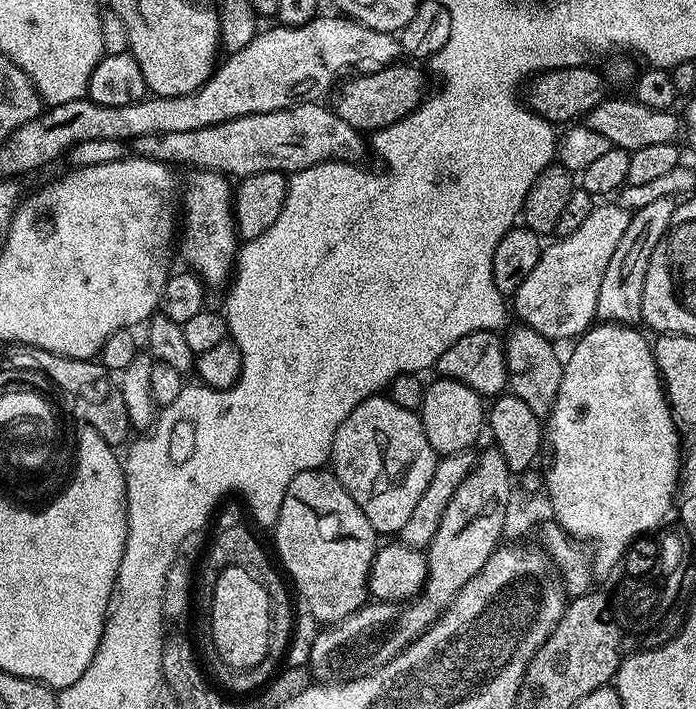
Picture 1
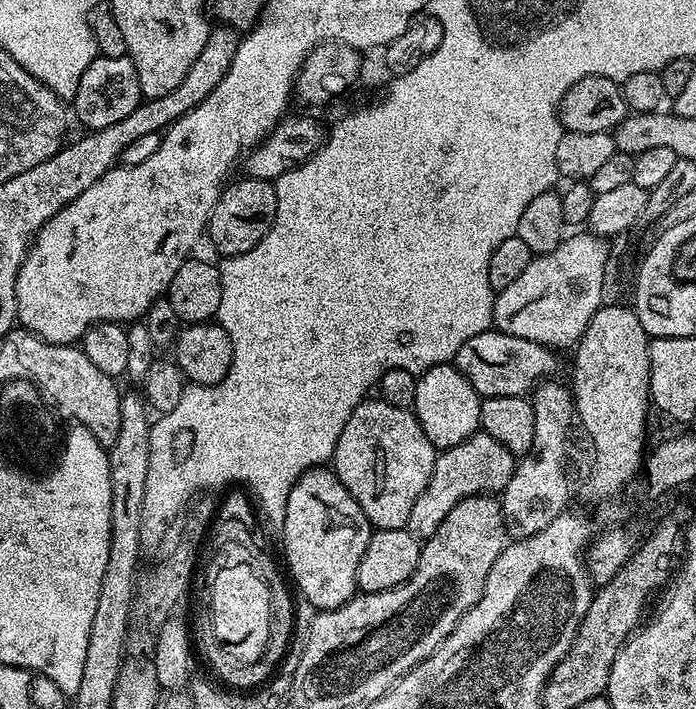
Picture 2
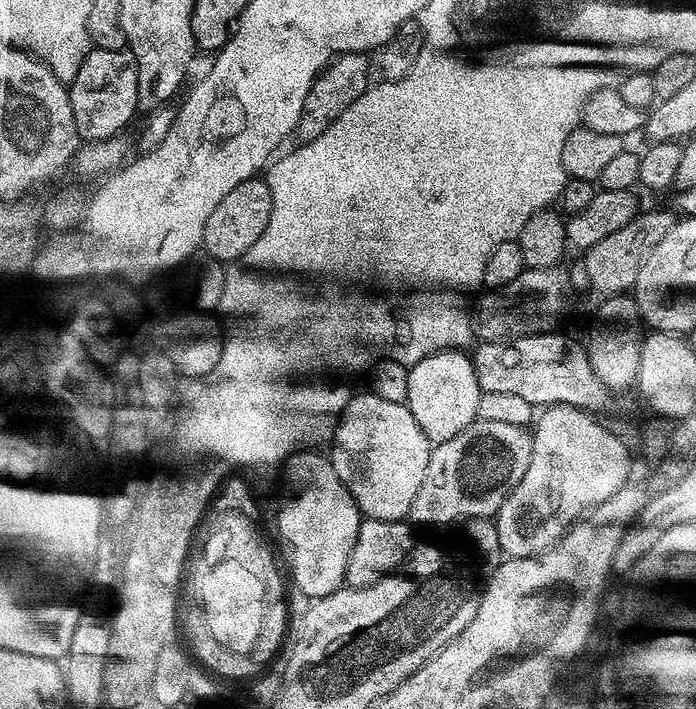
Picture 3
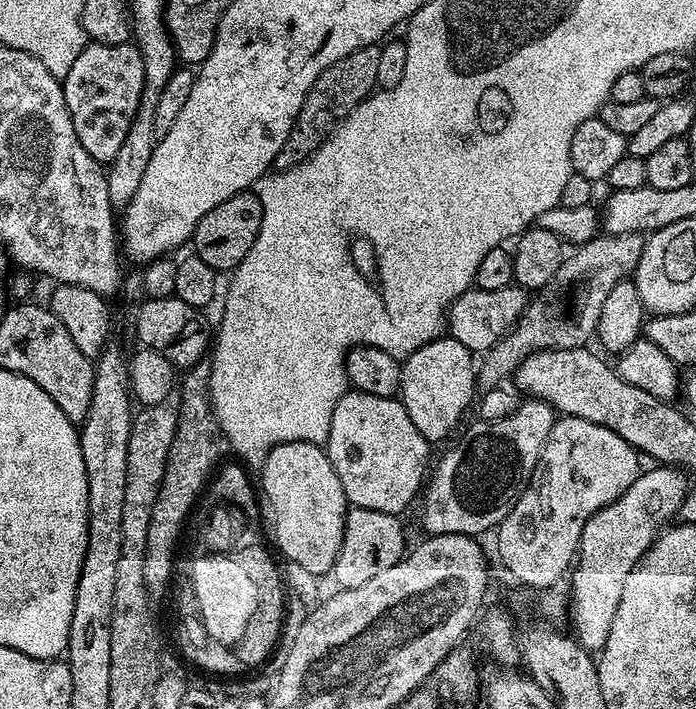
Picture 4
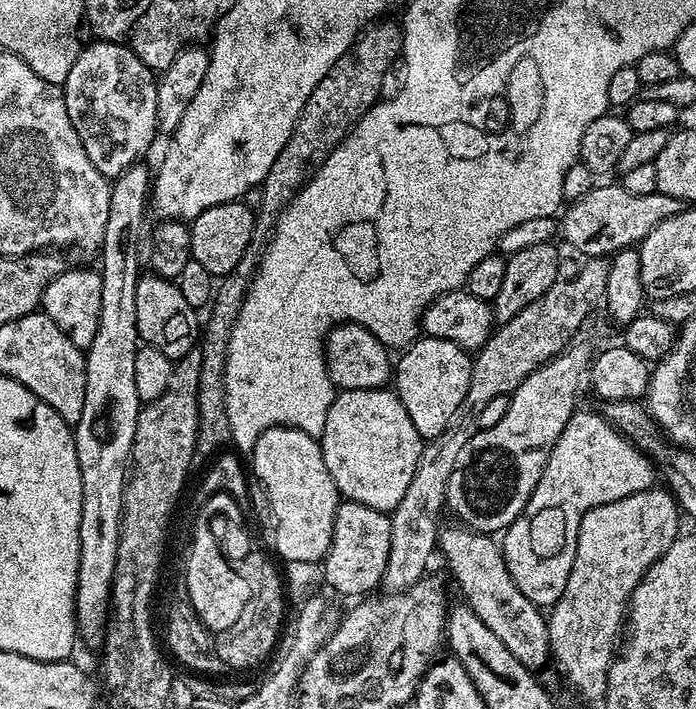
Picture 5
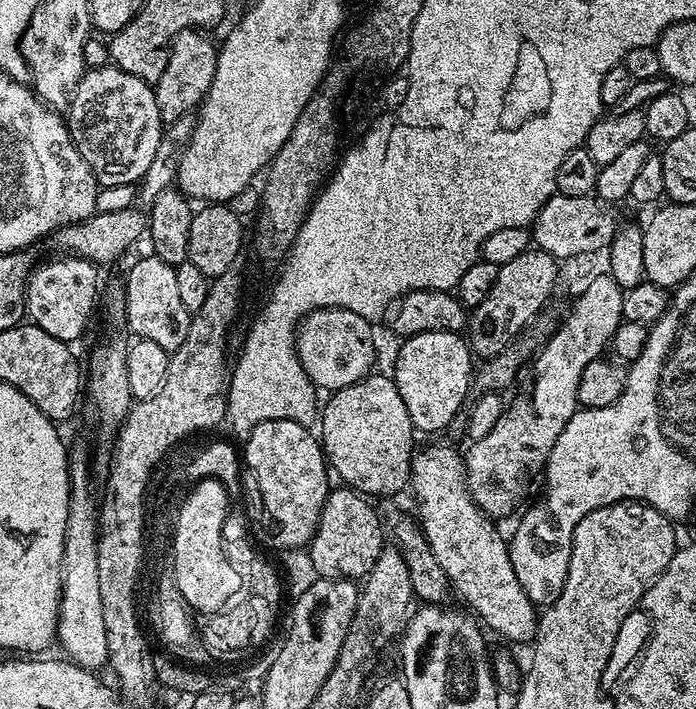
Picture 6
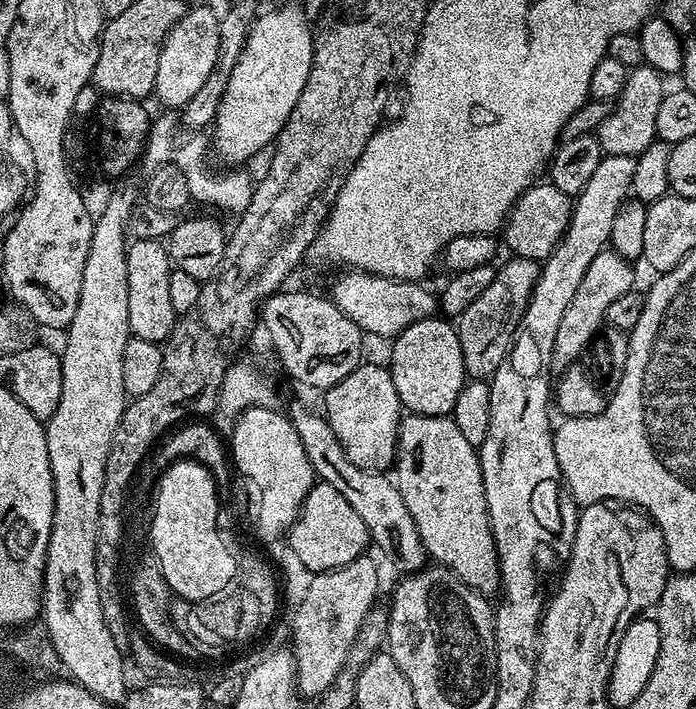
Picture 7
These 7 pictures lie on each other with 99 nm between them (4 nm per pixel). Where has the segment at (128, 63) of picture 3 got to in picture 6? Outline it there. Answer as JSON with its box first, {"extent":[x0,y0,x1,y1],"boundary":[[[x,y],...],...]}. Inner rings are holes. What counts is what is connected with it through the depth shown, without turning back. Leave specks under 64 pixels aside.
{"extent":[66,62,164,189],"boundary":[[[105,62],[101,68],[89,67],[85,71],[84,77],[80,79],[74,90],[71,102],[68,103],[66,123],[78,154],[86,158],[86,166],[90,166],[97,185],[101,189],[118,188],[132,182],[139,183],[160,145],[164,127],[161,115],[158,113],[156,91],[153,85],[135,77],[134,74],[127,74],[108,62]]]}

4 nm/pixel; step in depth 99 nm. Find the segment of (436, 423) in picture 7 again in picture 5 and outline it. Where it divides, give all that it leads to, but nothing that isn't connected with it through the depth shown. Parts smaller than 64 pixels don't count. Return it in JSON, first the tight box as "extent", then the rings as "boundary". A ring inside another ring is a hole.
{"extent":[438,526,552,670],"boundary":[[[455,526],[456,528],[441,527],[438,532],[438,548],[448,559],[448,566],[453,576],[460,583],[464,594],[463,599],[502,638],[506,650],[522,662],[522,666],[533,670],[540,670],[552,656],[548,621],[545,613],[510,578],[510,570],[504,561],[504,550],[499,543],[496,544],[487,532],[474,532],[470,528]]]}

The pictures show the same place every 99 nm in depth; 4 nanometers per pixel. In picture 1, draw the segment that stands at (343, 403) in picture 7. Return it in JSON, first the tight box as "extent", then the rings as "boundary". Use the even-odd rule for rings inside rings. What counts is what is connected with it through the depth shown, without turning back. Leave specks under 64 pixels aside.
{"extent":[330,394,438,534],"boundary":[[[377,394],[361,402],[346,418],[346,422],[338,426],[338,434],[334,434],[332,443],[330,470],[336,475],[338,482],[342,482],[350,498],[354,498],[358,510],[366,514],[370,526],[377,534],[399,534],[402,526],[406,526],[415,504],[422,499],[426,486],[430,486],[437,459],[438,453],[434,446],[430,446],[430,438],[426,438],[426,430],[419,415],[398,406],[387,395]]]}

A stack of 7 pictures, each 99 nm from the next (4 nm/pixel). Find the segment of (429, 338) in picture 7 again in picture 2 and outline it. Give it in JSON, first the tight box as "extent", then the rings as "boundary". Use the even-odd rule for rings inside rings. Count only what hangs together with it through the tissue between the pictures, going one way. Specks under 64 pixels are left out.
{"extent":[414,363,482,450],"boundary":[[[455,363],[439,364],[433,368],[427,368],[419,373],[416,381],[416,393],[414,394],[414,411],[416,420],[422,426],[426,438],[438,450],[458,446],[458,442],[466,442],[480,428],[480,402],[482,397],[476,393],[474,386],[466,382],[466,378],[456,369]]]}

